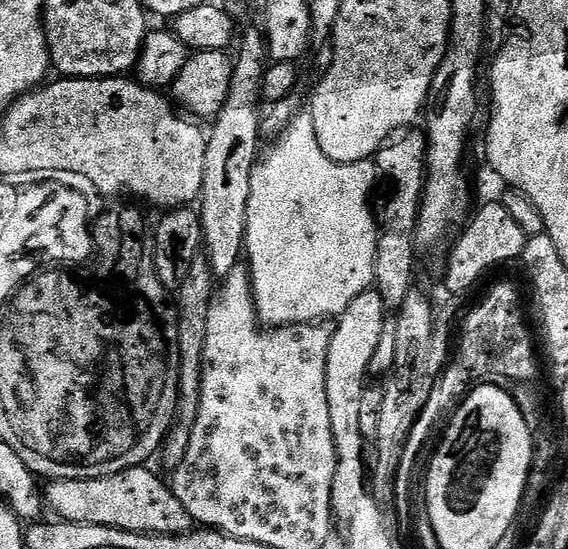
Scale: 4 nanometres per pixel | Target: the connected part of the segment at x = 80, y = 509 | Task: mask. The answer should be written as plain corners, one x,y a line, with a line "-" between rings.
148,467
127,469
115,473
112,477
96,477
93,481
53,481
46,489
46,505
53,509
57,518
74,523
98,523
102,527
118,527
124,531
139,533
187,533
193,528
194,522
186,507
178,503
171,484
164,481

